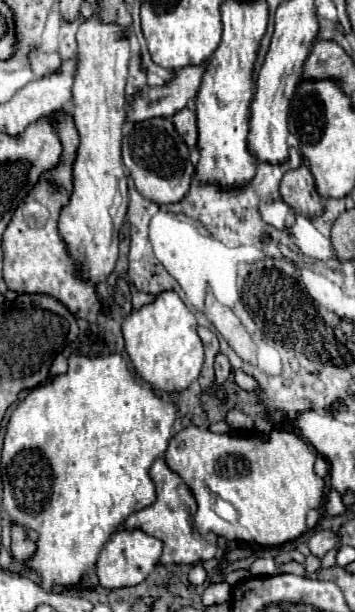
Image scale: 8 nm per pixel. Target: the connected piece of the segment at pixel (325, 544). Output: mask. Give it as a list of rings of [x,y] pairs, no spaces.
[[[318,529],[310,535],[310,541],[308,541],[308,547],[310,551],[316,555],[316,557],[324,557],[326,551],[330,551],[334,545],[336,545],[338,537],[334,531],[330,529]]]

